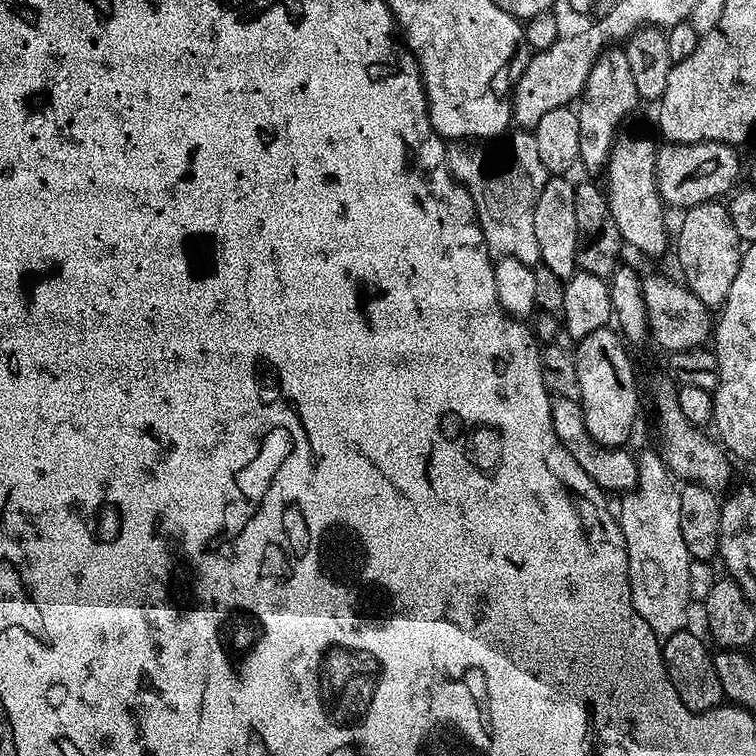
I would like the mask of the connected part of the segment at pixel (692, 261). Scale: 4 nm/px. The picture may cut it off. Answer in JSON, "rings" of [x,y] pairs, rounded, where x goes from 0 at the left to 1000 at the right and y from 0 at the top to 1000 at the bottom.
{"rings":[[[952,267],[925,270],[909,276],[903,282],[905,292],[899,296],[899,308],[892,312],[892,333],[894,328],[894,344],[899,348],[898,364],[903,374],[938,410],[951,410],[958,406],[960,394],[966,389],[966,377],[971,374],[976,364],[976,352],[981,337],[981,319],[976,304],[971,304],[971,294],[966,288],[962,274]]]}

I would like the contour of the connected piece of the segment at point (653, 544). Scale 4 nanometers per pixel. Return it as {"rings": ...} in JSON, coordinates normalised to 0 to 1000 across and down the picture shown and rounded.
{"rings":[[[872,597],[845,599],[841,603],[844,638],[824,657],[817,672],[820,700],[831,729],[831,769],[836,782],[839,807],[849,812],[854,828],[865,839],[882,844],[906,835],[910,820],[913,786],[913,743],[915,737],[902,717],[899,689],[899,646],[892,639]]]}

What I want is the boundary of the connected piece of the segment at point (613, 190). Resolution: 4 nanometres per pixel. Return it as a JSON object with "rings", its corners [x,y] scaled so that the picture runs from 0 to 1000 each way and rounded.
{"rings":[[[821,179],[810,194],[802,224],[802,261],[812,299],[817,299],[821,319],[852,339],[873,339],[886,328],[886,307],[884,312],[884,296],[878,292],[881,271],[868,245],[869,200],[869,187],[857,180]]]}

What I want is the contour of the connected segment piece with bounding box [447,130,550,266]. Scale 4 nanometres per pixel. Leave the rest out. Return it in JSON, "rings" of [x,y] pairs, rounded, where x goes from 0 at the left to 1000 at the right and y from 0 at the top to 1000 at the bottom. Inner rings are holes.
{"rings":[[[679,173],[671,185],[672,198],[630,213],[622,200],[611,197],[614,194],[594,194],[593,228],[622,257],[630,275],[631,296],[639,307],[647,335],[656,341],[677,340],[706,352],[714,345],[712,315],[706,306],[706,271],[728,229],[717,217],[712,188],[702,173]]]}

